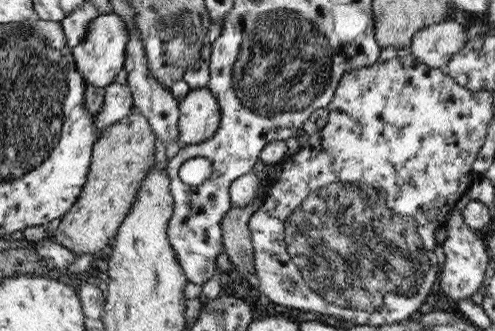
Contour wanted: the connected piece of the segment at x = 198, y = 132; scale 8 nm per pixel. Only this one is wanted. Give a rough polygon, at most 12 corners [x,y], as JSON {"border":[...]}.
{"border":[[208,87],[191,89],[178,108],[182,146],[207,141],[221,125]]}

